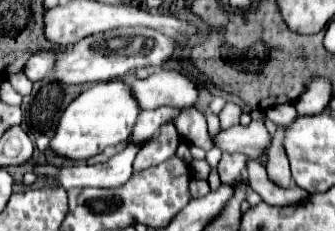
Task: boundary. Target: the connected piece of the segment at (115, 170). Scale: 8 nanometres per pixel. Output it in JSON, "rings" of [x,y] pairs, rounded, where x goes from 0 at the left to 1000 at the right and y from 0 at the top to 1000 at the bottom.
{"rings":[[[382,619],[364,654],[352,654],[340,680],[328,680],[316,706],[293,714],[215,714],[197,732],[173,732],[155,714],[113,714],[107,749],[113,758],[143,758],[167,766],[167,792],[185,801],[191,818],[215,810],[358,810],[394,766],[394,706],[400,680],[424,645],[424,619],[400,628]]]}

